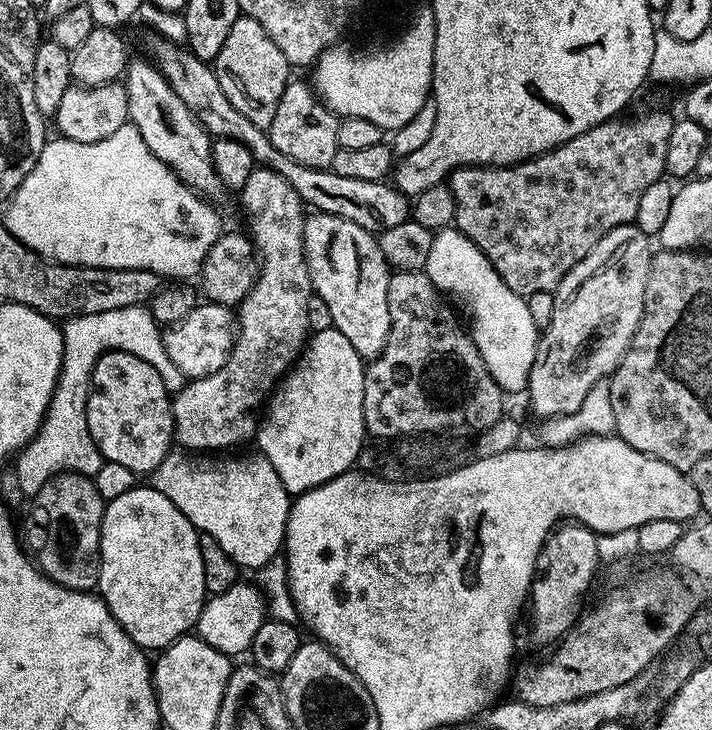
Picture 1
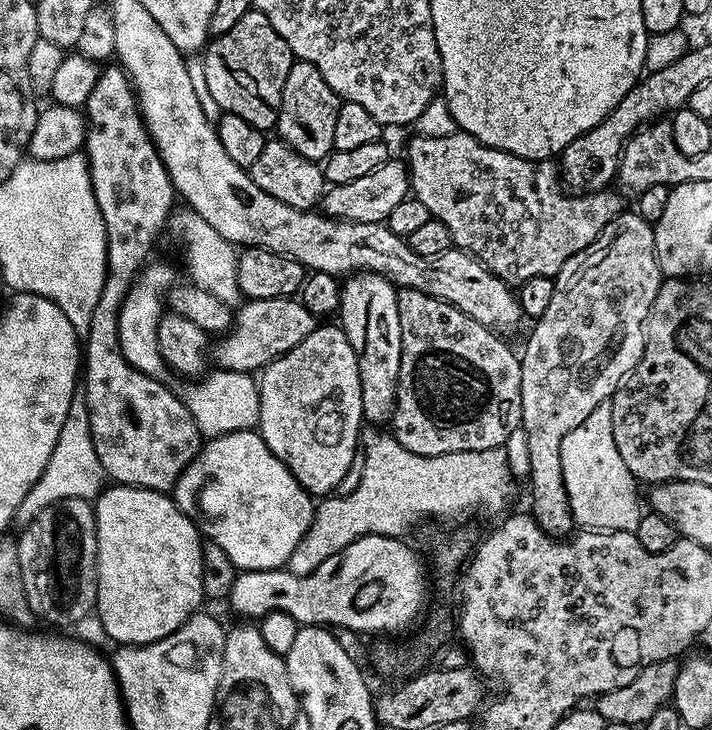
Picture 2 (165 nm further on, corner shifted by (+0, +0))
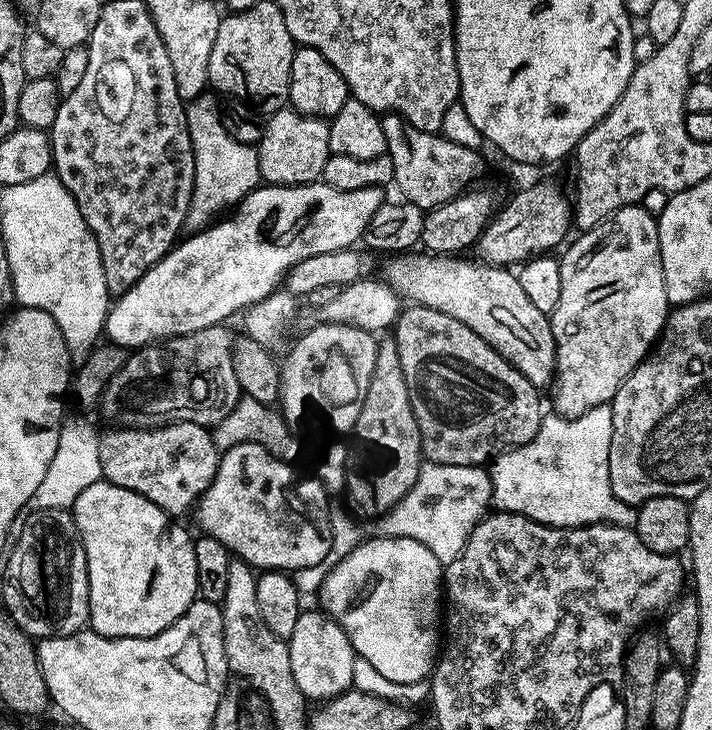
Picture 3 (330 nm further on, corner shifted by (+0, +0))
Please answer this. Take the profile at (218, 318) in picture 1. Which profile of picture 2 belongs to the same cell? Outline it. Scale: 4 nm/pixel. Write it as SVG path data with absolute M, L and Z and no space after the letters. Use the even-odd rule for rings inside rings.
M290 296L266 298L265 300L245 299L235 309L231 328L211 345L210 360L217 369L226 372L259 373L272 361L285 356L298 342L302 342L318 326L318 317L299 299Z

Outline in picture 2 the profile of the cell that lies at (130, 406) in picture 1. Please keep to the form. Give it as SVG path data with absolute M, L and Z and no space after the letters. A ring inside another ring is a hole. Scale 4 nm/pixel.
M119 66L107 68L108 67L105 67L103 71L101 71L99 78L96 80L96 85L90 90L90 96L87 102L84 103L82 109L86 117L86 135L84 137L83 151L86 153L86 159L88 161L90 182L94 190L94 198L98 202L98 210L102 214L102 222L106 226L106 246L108 247L108 273L104 279L102 294L98 294L98 306L94 306L94 314L90 317L90 326L86 333L86 339L88 339L88 341L85 339L82 344L82 391L88 403L90 434L94 442L94 450L98 450L98 462L102 462L105 477L116 484L129 484L131 488L149 488L155 492L168 494L175 489L182 470L186 470L186 466L190 466L192 459L200 453L202 437L198 426L194 422L194 418L190 414L190 410L173 389L171 392L171 390L167 388L169 385L165 383L165 381L150 378L146 374L142 374L133 364L126 362L126 358L120 353L120 331L118 330L118 322L120 321L122 302L126 298L126 294L132 289L132 283L136 281L137 276L140 275L142 269L145 267L146 261L149 259L147 256L151 254L152 247L156 244L156 235L158 235L160 231L162 233L165 231L168 218L174 211L174 203L172 204L172 200L174 201L174 189L172 179L168 177L166 166L162 162L162 158L158 154L158 150L154 146L150 134L146 130L143 118L140 116L140 107L136 104L136 91L132 88L132 83L128 81L128 75L126 75L123 68Z

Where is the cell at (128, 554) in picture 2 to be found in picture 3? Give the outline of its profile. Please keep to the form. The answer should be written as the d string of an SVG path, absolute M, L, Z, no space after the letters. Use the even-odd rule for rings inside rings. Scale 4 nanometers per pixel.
M101 478L94 482L94 486L86 486L82 494L73 502L71 509L72 517L76 520L76 525L82 538L82 546L86 550L86 566L88 567L88 624L91 631L103 636L156 636L162 630L169 628L174 621L182 618L184 611L192 605L192 601L197 599L196 571L194 570L194 546L192 545L193 533L188 533L168 513L162 511L150 498L138 494L134 490L126 490L122 486L114 486L110 481Z

